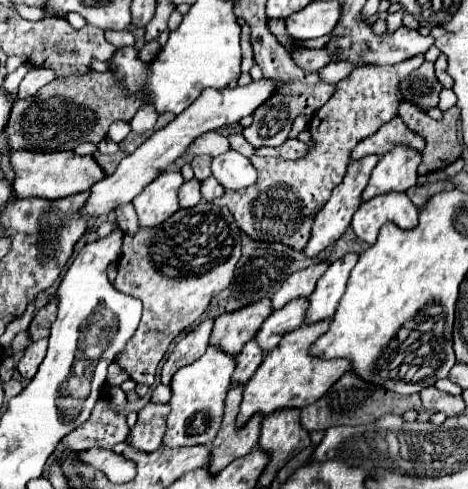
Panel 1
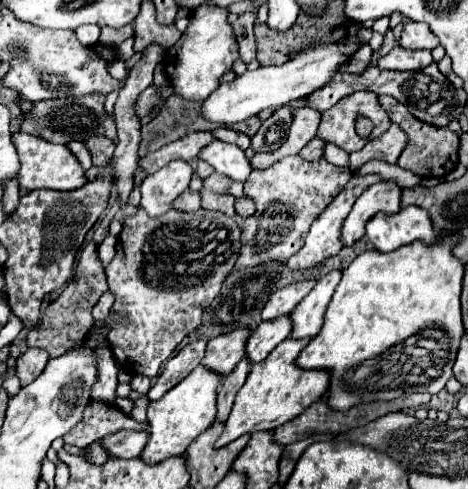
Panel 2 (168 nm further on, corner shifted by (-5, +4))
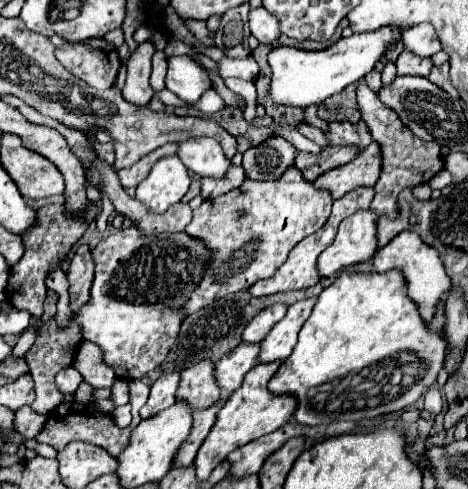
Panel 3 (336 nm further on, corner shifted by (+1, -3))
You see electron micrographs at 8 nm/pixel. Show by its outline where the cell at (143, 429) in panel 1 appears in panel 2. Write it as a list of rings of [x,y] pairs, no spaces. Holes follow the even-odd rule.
[[[124,430],[122,434],[114,434],[110,438],[104,438],[102,444],[108,448],[110,456],[136,458],[142,454],[148,438],[150,438],[148,430]]]

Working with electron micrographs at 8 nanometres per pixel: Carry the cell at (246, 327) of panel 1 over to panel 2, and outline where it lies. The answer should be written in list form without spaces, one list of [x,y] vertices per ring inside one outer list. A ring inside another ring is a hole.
[[[234,328],[232,332],[220,334],[208,342],[206,356],[202,358],[202,364],[206,368],[214,368],[216,372],[222,372],[224,376],[234,370],[234,366],[244,358],[244,348],[250,338],[248,328]]]

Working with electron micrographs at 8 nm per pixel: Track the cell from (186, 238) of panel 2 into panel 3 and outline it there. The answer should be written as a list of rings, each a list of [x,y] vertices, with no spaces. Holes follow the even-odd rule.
[[[134,225],[128,229],[118,229],[94,247],[92,257],[96,263],[96,275],[90,287],[90,299],[76,311],[74,319],[80,325],[82,337],[96,343],[104,351],[104,361],[116,371],[116,377],[142,379],[148,371],[156,369],[166,359],[172,343],[176,343],[176,335],[182,323],[180,307],[184,305],[184,299],[188,299],[188,295],[196,289],[196,283],[200,283],[208,255],[210,251],[204,249],[204,243],[198,243],[184,231],[144,237]]]

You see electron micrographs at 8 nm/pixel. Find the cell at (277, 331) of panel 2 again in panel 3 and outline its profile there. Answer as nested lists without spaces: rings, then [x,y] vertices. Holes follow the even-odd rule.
[[[240,343],[234,351],[230,351],[220,361],[216,361],[214,363],[216,385],[228,395],[234,393],[242,385],[244,375],[254,367],[256,353],[260,353],[260,345]]]

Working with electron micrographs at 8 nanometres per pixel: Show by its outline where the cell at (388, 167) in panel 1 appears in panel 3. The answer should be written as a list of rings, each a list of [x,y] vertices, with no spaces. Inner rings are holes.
[[[356,211],[338,227],[334,243],[318,257],[320,279],[338,273],[340,269],[368,261],[376,251],[376,215],[372,211]]]

